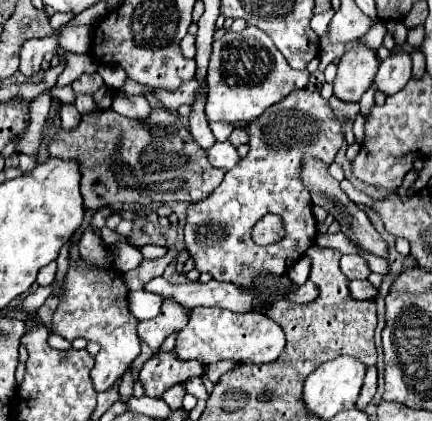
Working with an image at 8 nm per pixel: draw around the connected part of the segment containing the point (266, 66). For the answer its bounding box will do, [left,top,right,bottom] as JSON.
[206,26,310,122]

